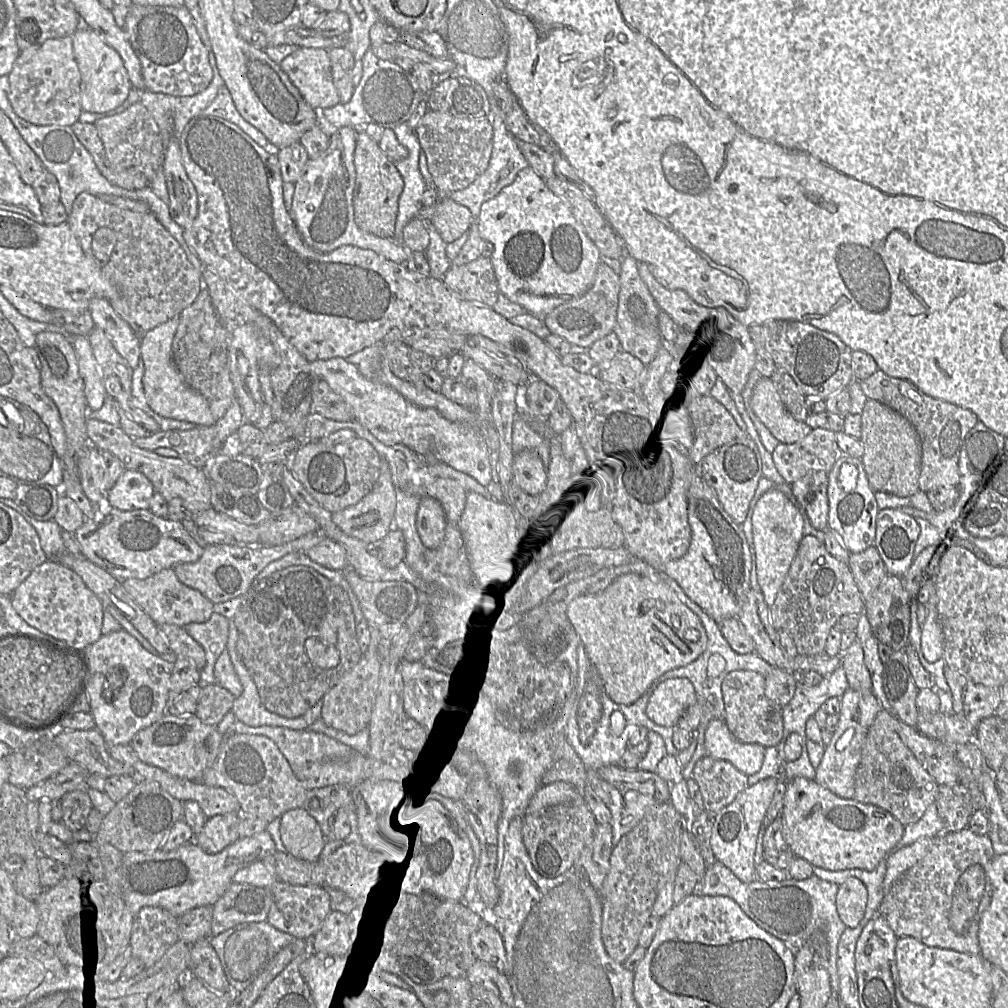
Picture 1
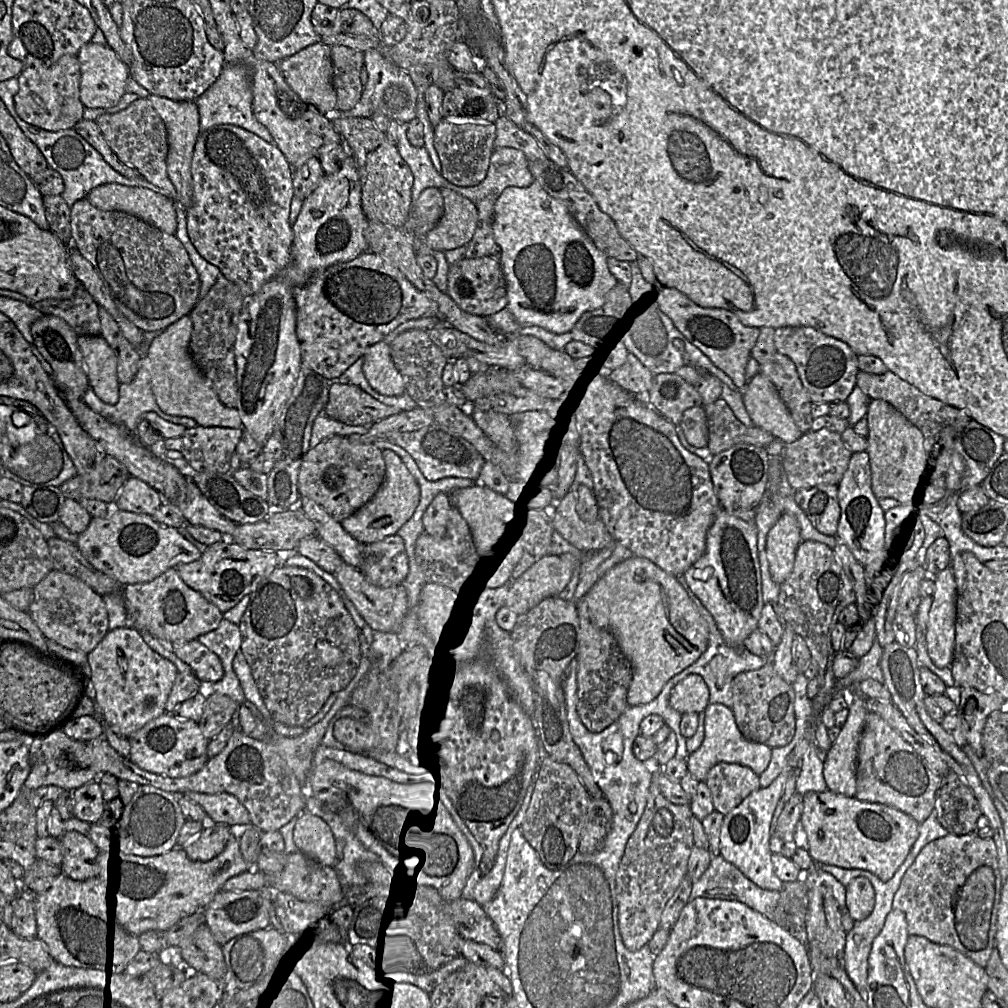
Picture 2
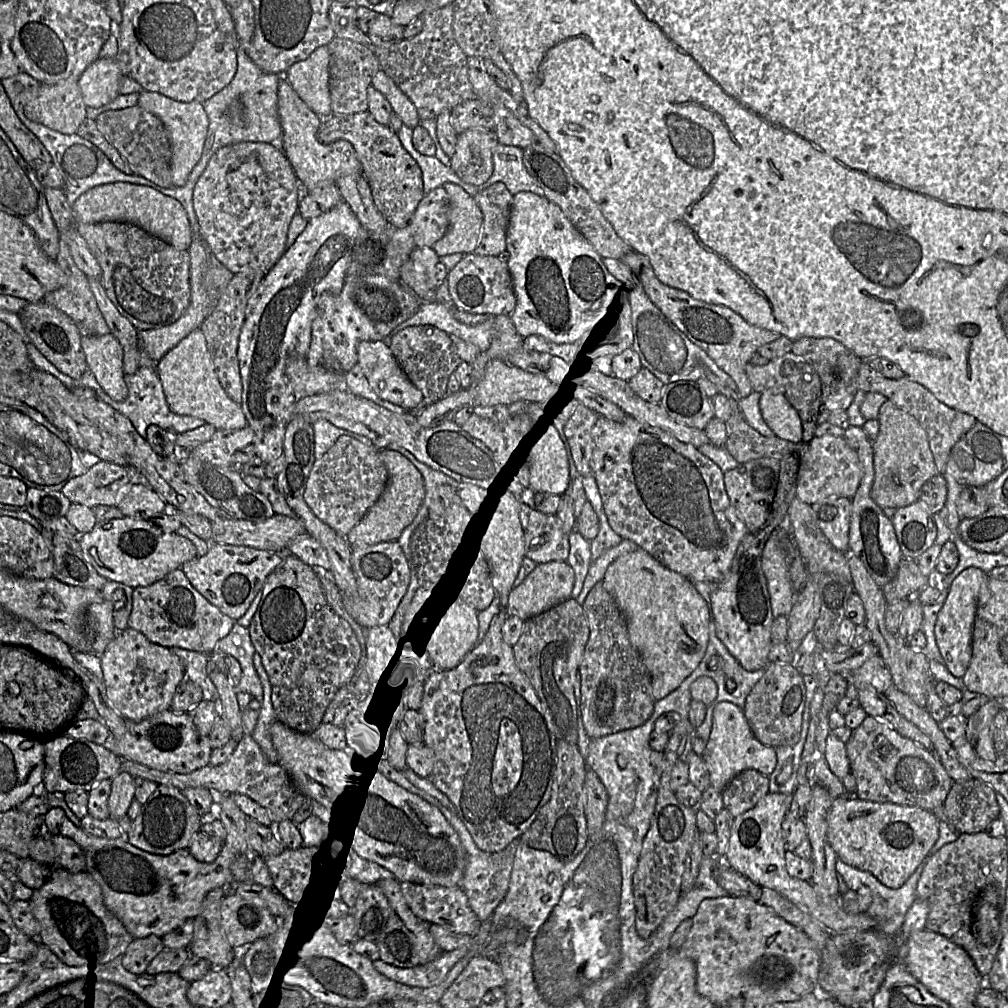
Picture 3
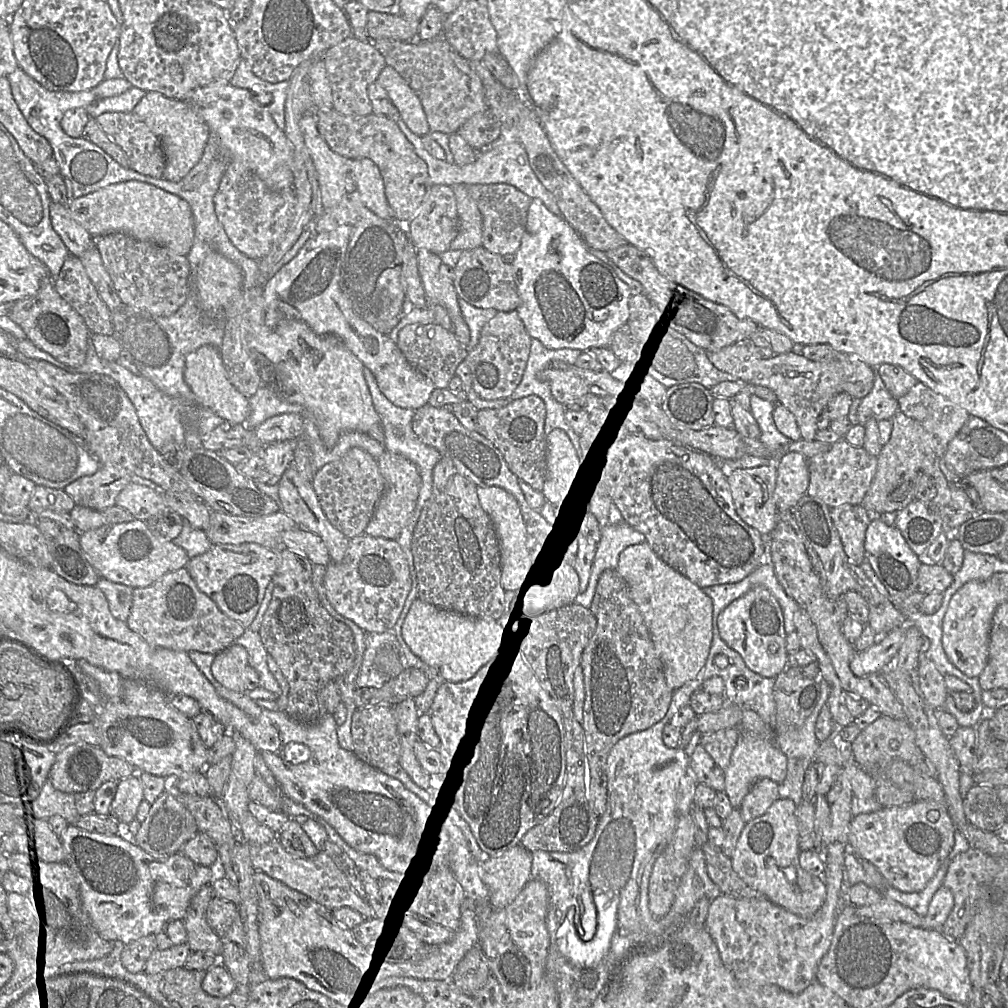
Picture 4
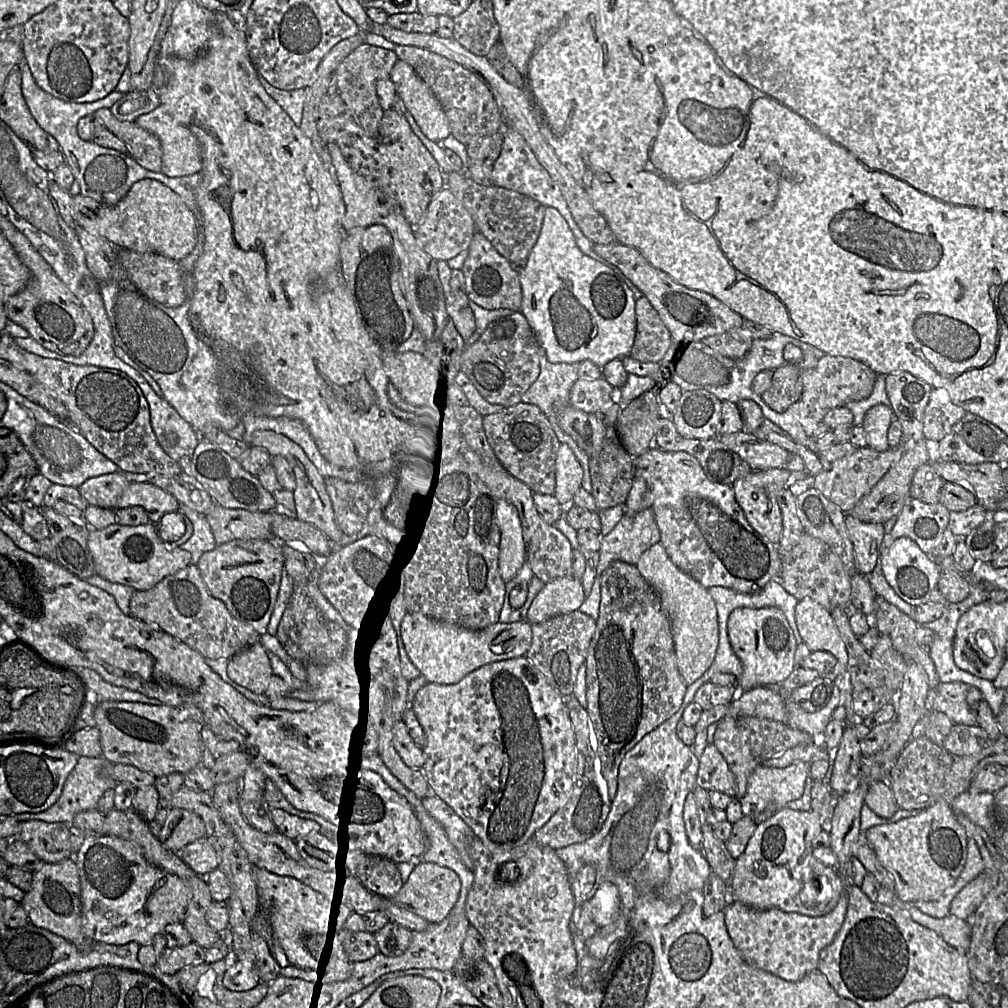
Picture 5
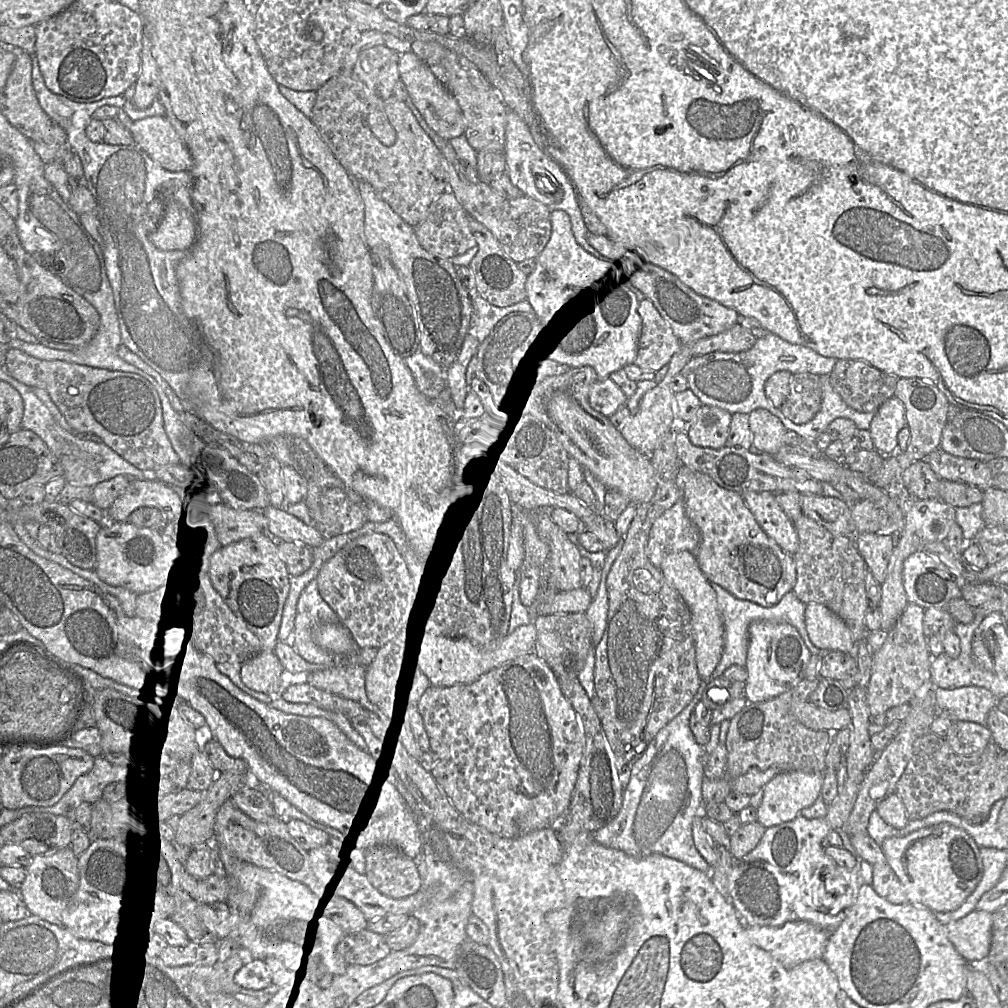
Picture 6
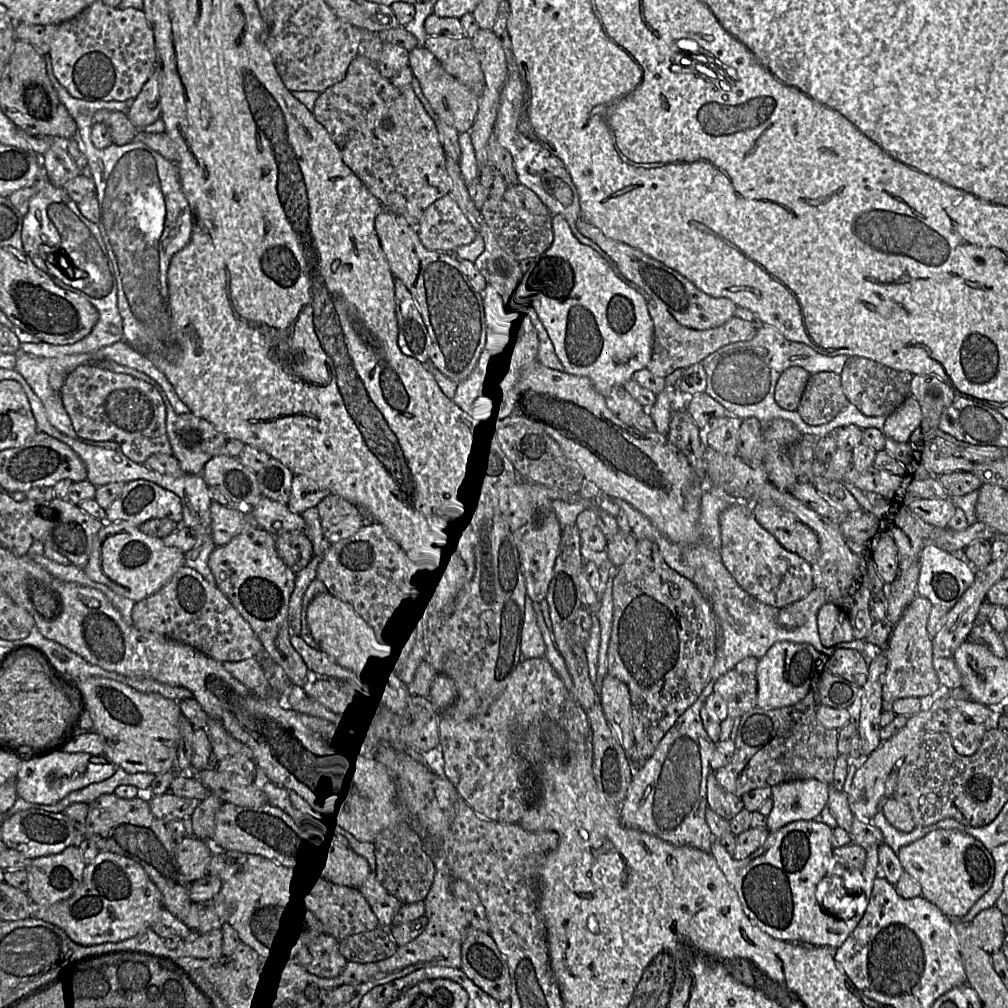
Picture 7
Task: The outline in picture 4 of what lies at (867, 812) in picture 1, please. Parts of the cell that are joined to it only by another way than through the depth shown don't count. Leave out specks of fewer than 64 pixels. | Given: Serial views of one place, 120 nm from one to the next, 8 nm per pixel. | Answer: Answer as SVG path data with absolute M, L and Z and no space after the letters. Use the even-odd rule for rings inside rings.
M930 800L915 801L854 816L849 827L848 848L859 859L871 862L888 886L914 893L923 890L939 868L949 862L955 832L956 827L945 805Z

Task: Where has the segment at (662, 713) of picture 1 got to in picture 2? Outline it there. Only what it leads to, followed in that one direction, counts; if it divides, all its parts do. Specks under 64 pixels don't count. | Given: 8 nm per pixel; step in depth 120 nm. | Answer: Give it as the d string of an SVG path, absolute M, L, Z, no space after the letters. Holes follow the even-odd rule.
M690 674L678 682L670 692L669 705L679 713L700 714L709 705L709 688L704 679Z

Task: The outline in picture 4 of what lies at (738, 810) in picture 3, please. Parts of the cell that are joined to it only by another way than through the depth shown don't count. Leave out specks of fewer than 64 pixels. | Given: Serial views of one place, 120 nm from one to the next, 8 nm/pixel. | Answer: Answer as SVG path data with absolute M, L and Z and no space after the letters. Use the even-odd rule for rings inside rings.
M762 778L754 783L738 810L747 823L762 816L779 798L778 784L768 778Z

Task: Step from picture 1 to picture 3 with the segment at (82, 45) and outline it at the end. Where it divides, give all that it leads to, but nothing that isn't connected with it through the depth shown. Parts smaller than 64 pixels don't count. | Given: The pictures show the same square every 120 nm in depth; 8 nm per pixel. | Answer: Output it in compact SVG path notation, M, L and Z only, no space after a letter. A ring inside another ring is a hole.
M99 57L80 76L78 83L87 107L99 108L119 95L123 73L116 59Z

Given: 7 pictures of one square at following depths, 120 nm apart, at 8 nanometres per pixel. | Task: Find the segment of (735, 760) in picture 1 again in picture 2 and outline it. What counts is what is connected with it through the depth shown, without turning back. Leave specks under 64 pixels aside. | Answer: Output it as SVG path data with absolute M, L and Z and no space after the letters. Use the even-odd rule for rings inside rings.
M721 703L709 704L705 710L705 734L700 747L686 759L687 771L699 782L704 782L708 771L717 763L740 764L752 769L757 775L768 767L772 748L767 745L747 740L736 725L732 708Z

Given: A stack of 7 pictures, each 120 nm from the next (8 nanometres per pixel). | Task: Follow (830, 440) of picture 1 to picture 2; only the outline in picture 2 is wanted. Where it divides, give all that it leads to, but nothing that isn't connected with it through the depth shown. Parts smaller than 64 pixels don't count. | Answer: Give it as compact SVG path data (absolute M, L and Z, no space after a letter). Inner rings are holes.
M827 429L809 431L794 442L785 443L781 454L781 463L789 485L794 491L820 485L838 486L846 472L851 451L844 445L841 434Z

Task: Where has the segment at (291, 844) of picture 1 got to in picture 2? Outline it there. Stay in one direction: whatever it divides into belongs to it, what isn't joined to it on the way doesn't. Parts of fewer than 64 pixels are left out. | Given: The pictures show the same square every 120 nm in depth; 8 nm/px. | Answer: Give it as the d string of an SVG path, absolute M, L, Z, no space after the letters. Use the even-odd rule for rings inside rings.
M308 811L296 817L293 840L298 850L323 865L332 866L338 860L335 837L328 824Z

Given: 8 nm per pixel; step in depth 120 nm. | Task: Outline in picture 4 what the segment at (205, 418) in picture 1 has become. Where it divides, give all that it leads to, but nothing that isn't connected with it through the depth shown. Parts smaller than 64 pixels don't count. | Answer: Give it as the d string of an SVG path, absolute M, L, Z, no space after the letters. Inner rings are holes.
M203 345L188 354L185 361L184 380L198 406L213 412L231 424L242 424L247 419L249 398L241 394L229 382L218 348L212 345Z

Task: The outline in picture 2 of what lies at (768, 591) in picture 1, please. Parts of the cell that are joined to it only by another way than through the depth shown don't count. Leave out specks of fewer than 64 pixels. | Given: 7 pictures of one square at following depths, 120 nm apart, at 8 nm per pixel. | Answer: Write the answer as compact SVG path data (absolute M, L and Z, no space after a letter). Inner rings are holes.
M782 514L766 537L769 571L775 583L782 584L789 577L801 542L800 529L794 516Z

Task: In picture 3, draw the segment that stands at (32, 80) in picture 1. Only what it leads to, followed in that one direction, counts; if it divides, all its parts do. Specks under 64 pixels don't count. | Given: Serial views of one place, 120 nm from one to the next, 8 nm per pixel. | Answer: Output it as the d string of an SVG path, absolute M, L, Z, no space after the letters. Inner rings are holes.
M64 80L55 84L41 84L38 95L24 106L25 116L33 121L62 134L76 134L80 124L87 118L79 83Z

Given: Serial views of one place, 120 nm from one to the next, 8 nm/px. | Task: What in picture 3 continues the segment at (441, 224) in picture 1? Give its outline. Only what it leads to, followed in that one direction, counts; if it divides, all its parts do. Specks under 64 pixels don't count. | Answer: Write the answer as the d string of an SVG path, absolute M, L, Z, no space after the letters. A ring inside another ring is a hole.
M446 183L442 187L450 199L449 228L432 249L439 257L476 250L482 235L483 214L474 197L461 186Z

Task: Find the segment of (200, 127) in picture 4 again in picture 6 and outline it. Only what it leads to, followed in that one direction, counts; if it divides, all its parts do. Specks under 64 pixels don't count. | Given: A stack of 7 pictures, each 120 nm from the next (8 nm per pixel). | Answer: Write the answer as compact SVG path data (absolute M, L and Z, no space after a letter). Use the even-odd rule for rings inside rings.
M165 116L133 121L129 130L134 142L165 170L190 171L192 156Z

